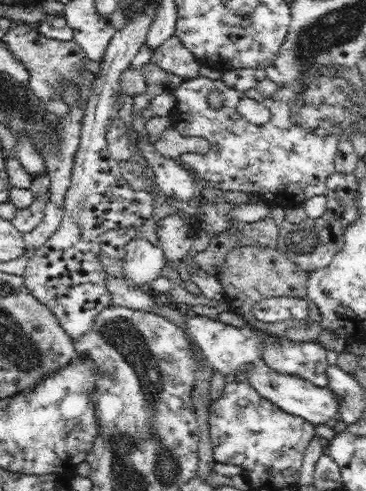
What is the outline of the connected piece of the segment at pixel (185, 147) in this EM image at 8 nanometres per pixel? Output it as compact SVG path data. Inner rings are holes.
M173 124L163 134L161 139L155 143L155 150L161 156L171 158L176 163L179 163L180 156L183 153L205 155L211 149L209 142L205 138L185 137L174 128Z

